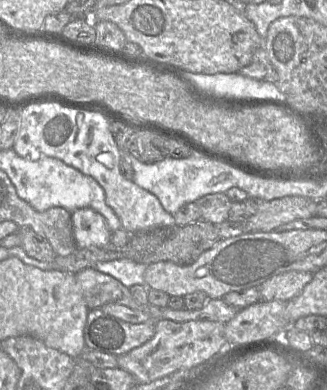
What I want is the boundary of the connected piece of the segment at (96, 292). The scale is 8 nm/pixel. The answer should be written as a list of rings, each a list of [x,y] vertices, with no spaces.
[[[86,268],[75,276],[89,310],[101,308],[107,303],[115,303],[133,310],[147,312],[153,320],[162,319],[162,308],[152,304],[139,304],[133,298],[129,288],[108,274],[95,268]]]

